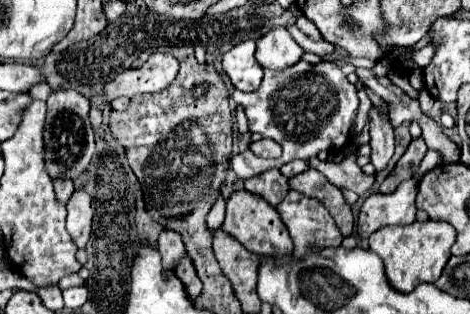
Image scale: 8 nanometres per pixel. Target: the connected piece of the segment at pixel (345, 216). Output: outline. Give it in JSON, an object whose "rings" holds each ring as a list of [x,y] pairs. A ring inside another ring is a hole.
{"rings":[[[305,169],[297,177],[289,179],[289,189],[295,189],[297,193],[303,193],[305,197],[319,199],[327,207],[327,211],[331,213],[335,223],[339,225],[341,235],[343,237],[351,235],[351,231],[353,231],[351,207],[345,203],[341,189],[337,189],[333,183],[329,183],[329,179],[323,173],[319,173],[317,169]]]}

